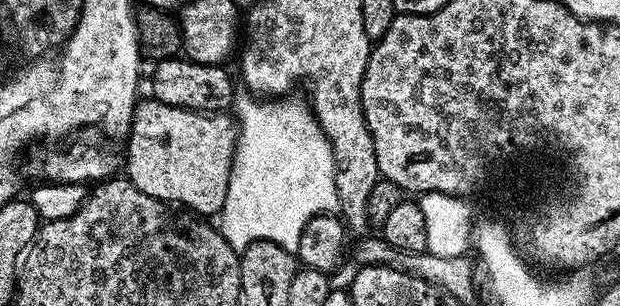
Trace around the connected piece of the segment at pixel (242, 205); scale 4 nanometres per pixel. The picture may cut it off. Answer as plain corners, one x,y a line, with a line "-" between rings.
238,94
235,99
237,148
233,151
233,168
219,216
219,230
227,245
239,253
246,251
256,239
266,239
296,252
307,221
316,215
332,212
338,206
333,148
326,144
323,129
317,124
306,100
304,103
294,97
273,97
262,101
252,94
244,94

